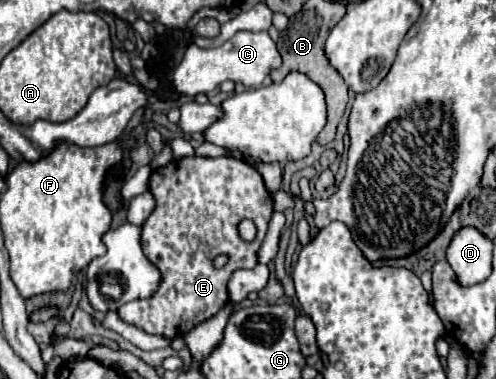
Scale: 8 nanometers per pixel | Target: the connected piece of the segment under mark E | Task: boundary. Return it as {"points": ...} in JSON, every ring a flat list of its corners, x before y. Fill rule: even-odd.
{"points":[[189,156,173,160,153,170,149,190,157,206,143,224,141,246,149,262,161,272,161,284,151,298,127,302,117,312,121,320,147,334,177,338,215,316,229,302,227,280,231,272,255,268,257,252,273,214,273,196,251,164,231,156],[243,218,251,218,257,226,257,238,253,242,243,242,237,234,237,224],[217,254,229,256,229,264,221,270,213,266]]}

